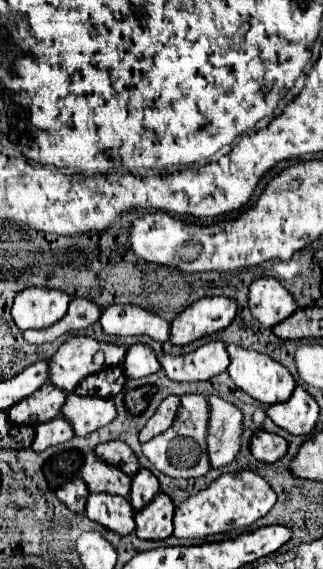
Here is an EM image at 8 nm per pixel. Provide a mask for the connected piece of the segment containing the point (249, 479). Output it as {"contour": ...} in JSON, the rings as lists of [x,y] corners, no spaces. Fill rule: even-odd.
{"contour":[[[245,470],[239,474],[223,474],[215,482],[211,482],[207,488],[189,496],[175,510],[175,518],[173,518],[175,532],[173,534],[177,538],[197,540],[207,534],[227,532],[235,526],[249,526],[257,518],[265,516],[273,506],[275,506],[275,490],[263,476],[251,470]]]}

